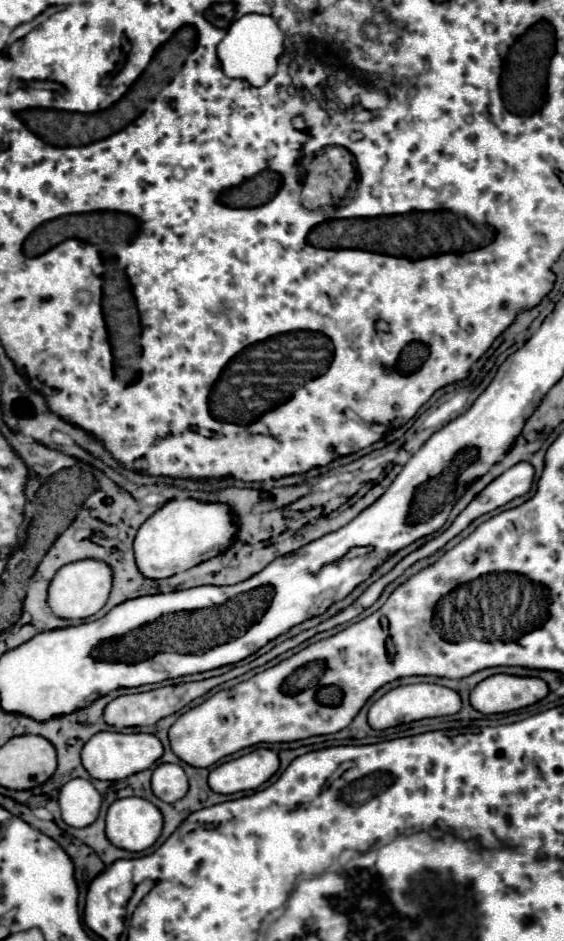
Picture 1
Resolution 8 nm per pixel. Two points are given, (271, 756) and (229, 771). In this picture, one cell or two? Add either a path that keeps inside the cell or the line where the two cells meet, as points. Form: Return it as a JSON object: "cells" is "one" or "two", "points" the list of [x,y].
{"cells":"one","points":[[255,770],[231,773]]}

